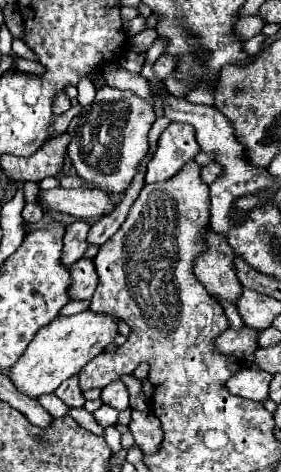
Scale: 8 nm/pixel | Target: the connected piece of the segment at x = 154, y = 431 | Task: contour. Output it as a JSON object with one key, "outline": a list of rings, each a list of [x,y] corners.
{"outline":[[[133,411],[129,429],[135,437],[135,443],[143,449],[143,453],[155,453],[159,443],[163,441],[161,421],[155,417],[153,411]]]}

